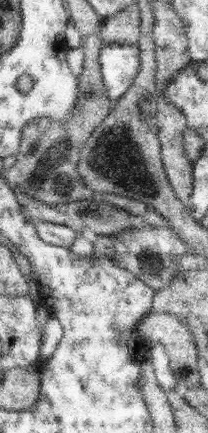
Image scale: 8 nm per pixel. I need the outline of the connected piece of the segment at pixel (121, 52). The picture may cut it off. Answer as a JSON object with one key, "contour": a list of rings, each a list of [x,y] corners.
{"contour":[[[105,45],[99,61],[106,93],[111,100],[117,100],[126,93],[139,71],[139,47]]]}

